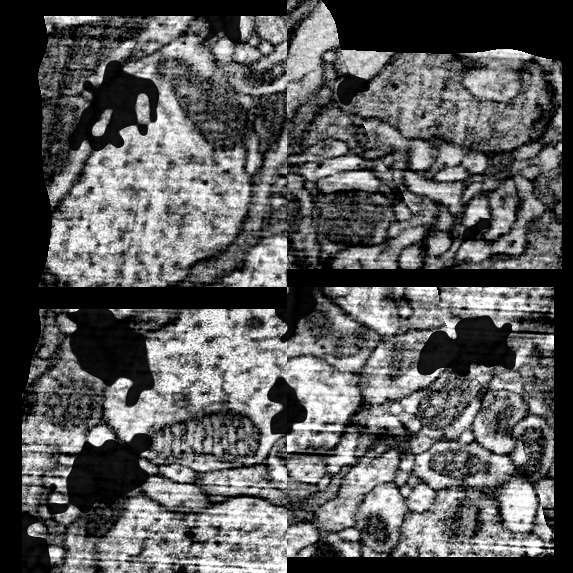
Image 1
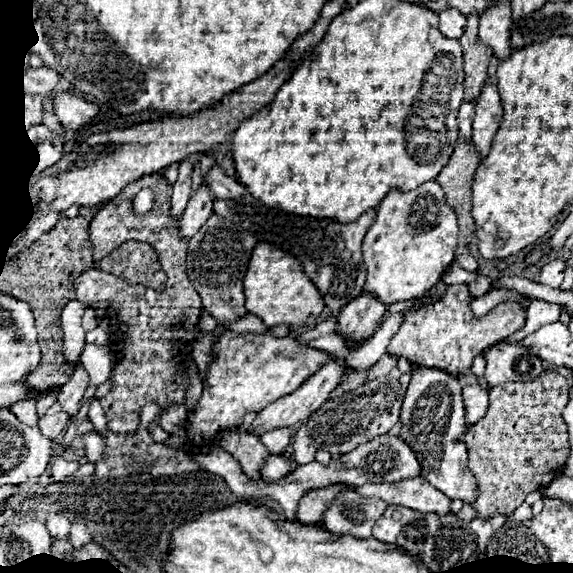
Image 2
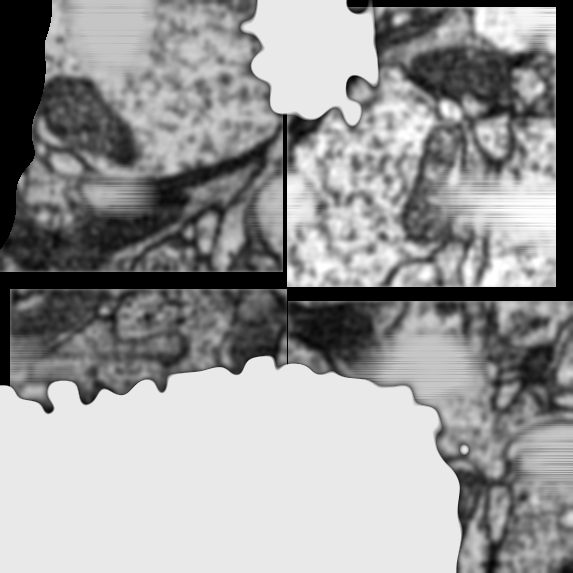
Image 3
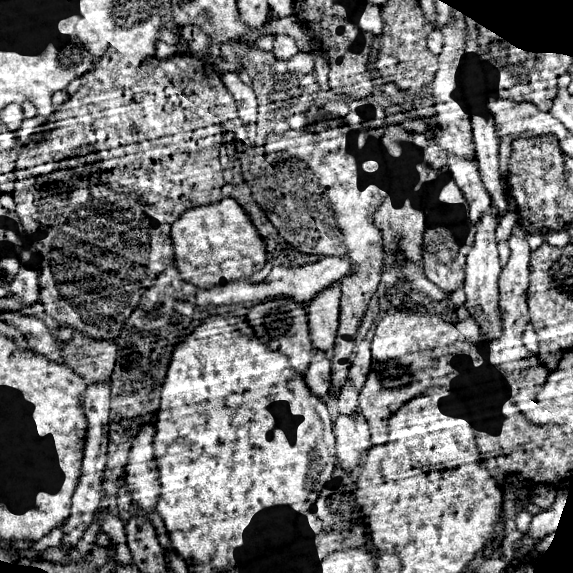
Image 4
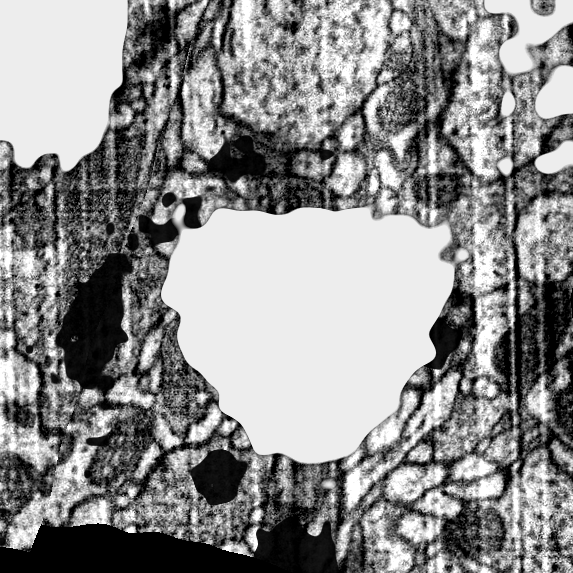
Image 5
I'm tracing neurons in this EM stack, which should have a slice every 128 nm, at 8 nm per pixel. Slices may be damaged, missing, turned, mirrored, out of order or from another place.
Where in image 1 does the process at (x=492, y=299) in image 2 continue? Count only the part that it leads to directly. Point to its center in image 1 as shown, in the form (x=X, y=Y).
(x=345, y=451)

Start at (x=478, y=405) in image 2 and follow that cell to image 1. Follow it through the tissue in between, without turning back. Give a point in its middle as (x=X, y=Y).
(x=421, y=499)

